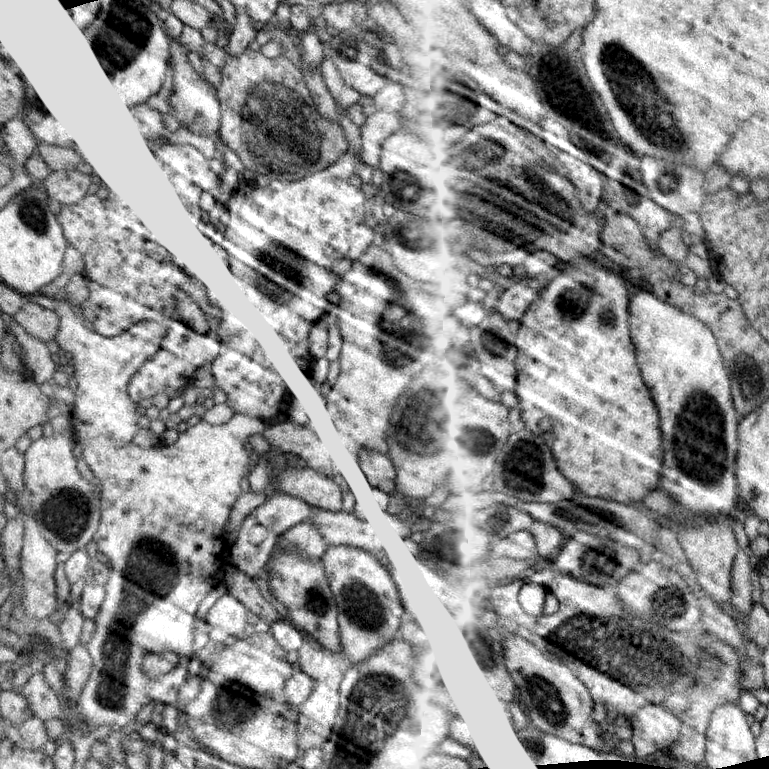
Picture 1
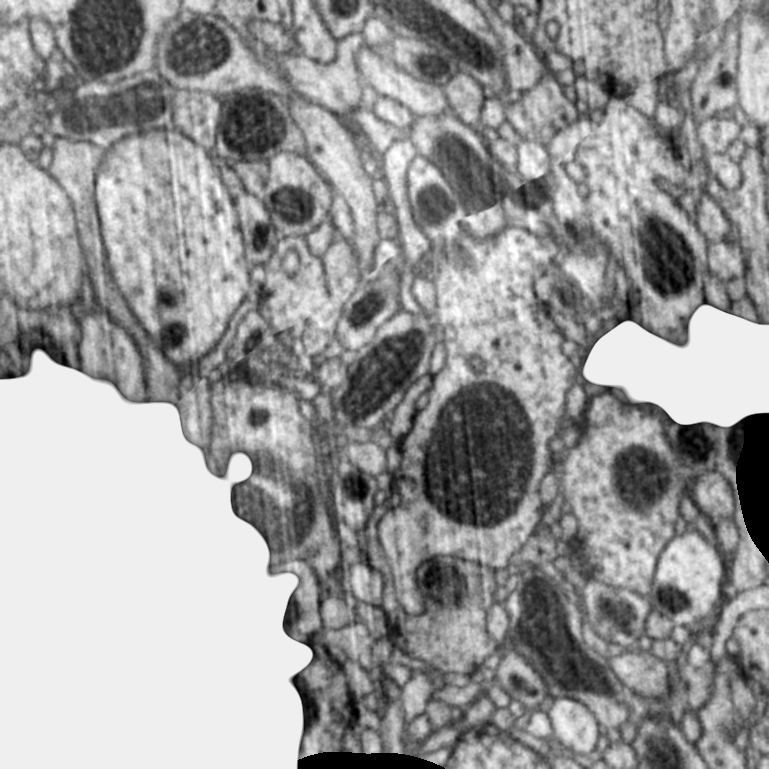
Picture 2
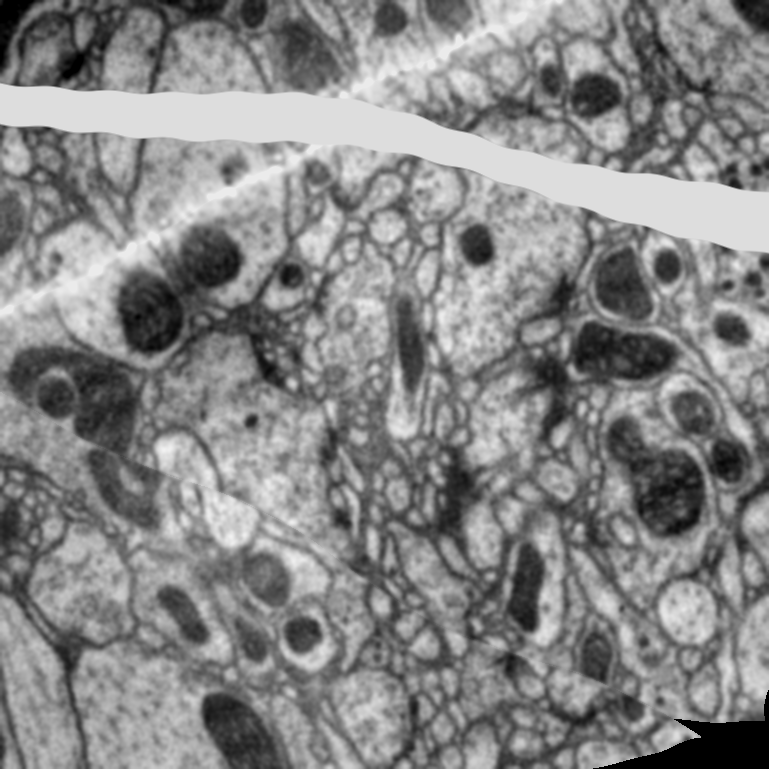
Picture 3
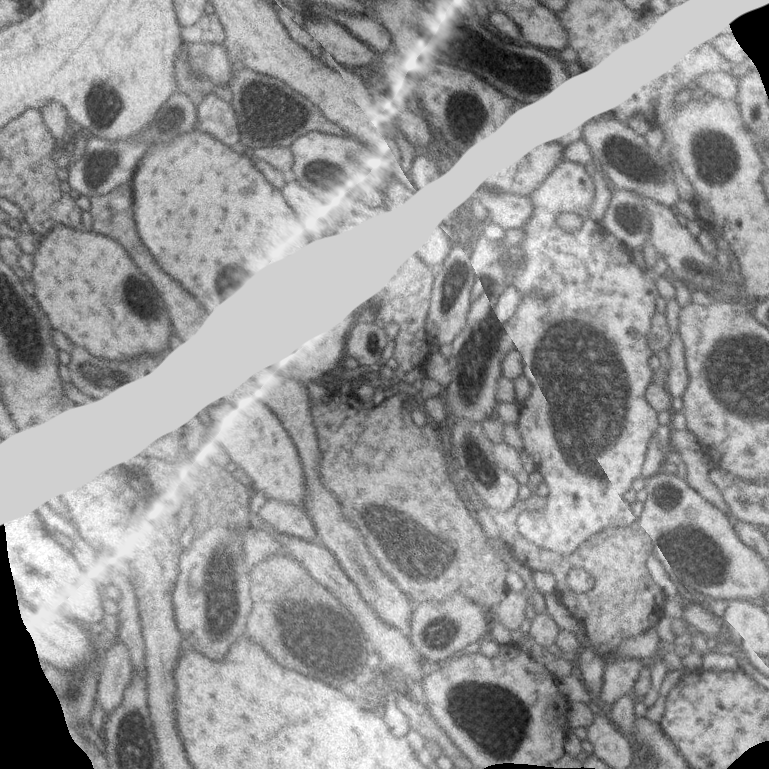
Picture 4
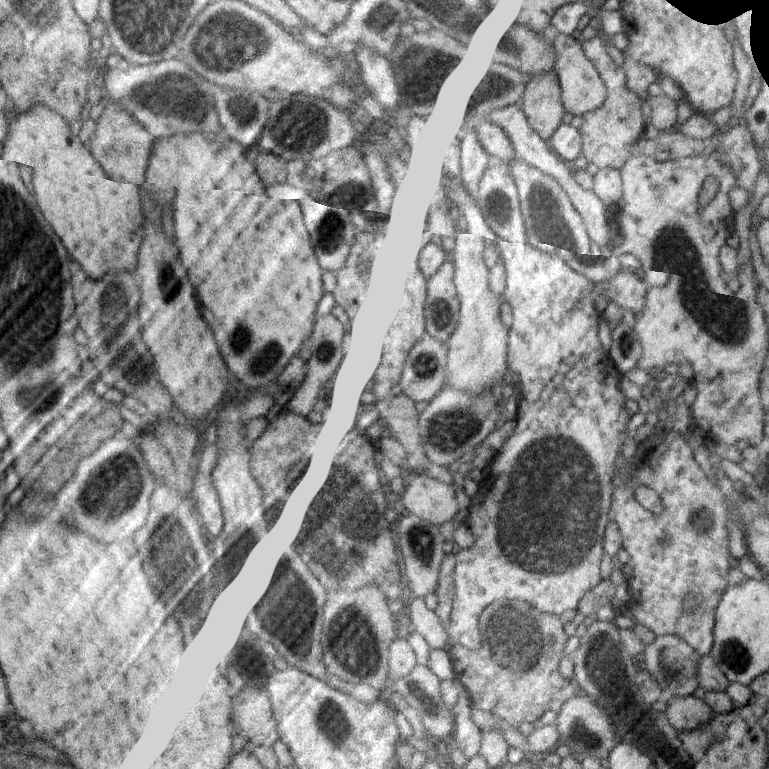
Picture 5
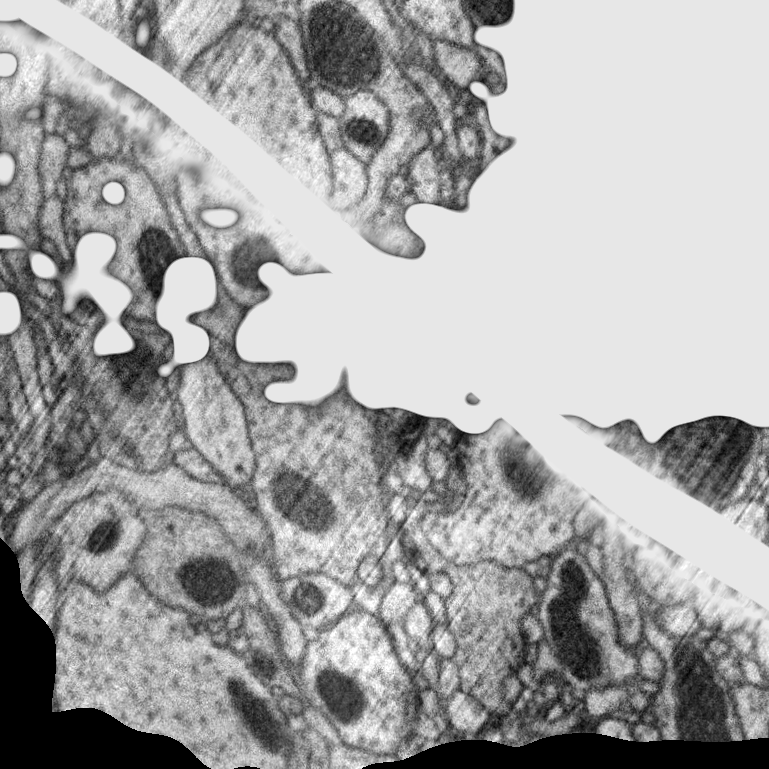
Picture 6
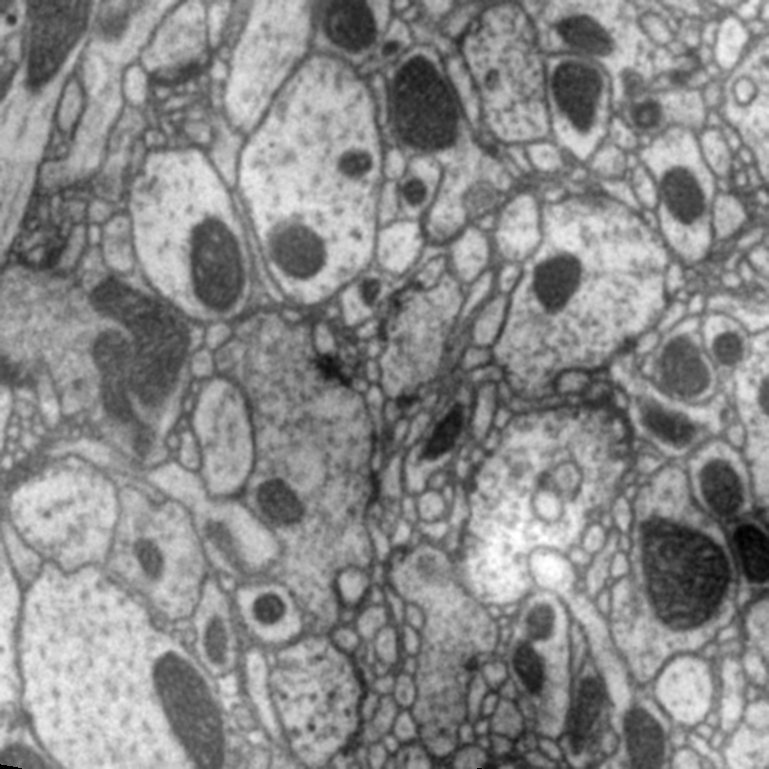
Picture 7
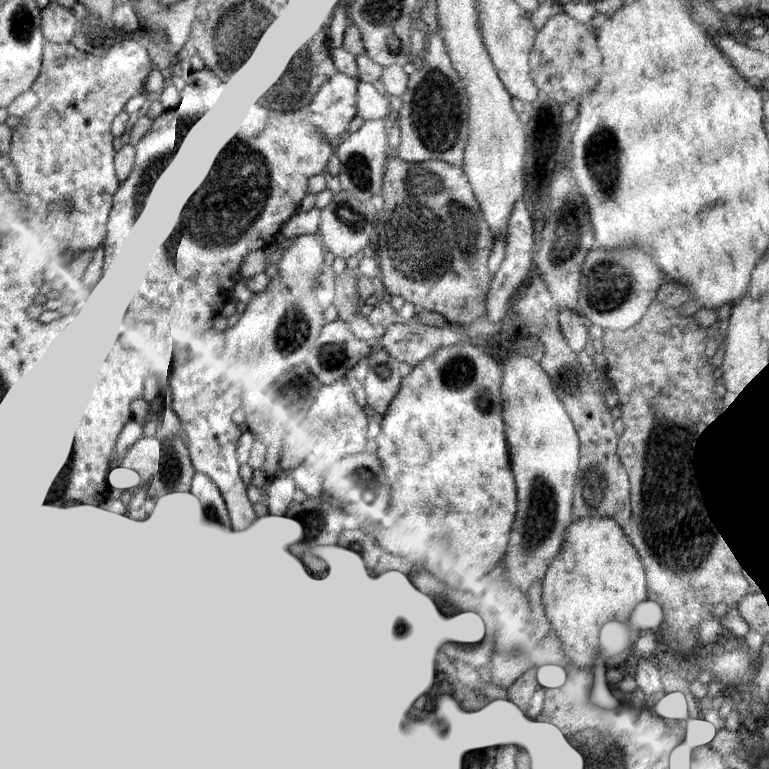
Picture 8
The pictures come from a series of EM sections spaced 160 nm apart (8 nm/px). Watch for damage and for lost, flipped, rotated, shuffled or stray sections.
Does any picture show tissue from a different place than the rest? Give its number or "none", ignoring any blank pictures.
none

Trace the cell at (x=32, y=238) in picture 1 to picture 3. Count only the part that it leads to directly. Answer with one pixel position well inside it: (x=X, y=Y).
(x=689, y=612)

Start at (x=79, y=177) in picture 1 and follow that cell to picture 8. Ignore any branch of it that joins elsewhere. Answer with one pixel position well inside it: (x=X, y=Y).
(x=58, y=23)

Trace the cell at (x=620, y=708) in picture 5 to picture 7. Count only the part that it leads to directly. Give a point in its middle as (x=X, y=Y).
(x=538, y=653)

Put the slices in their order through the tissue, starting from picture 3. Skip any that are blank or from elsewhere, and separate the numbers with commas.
3, 7, 6, 4, 2, 5, 8, 1

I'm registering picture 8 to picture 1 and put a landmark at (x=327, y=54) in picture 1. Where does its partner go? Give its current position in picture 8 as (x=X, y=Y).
(x=354, y=12)

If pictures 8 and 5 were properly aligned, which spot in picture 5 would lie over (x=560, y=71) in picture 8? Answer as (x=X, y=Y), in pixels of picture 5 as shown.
(x=247, y=694)

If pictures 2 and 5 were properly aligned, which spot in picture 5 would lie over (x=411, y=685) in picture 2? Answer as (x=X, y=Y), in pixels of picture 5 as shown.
(x=471, y=734)

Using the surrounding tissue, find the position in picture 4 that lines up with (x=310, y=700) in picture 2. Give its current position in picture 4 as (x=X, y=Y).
(x=514, y=701)

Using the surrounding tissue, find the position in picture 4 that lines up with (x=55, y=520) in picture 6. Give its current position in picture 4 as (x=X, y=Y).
(x=157, y=632)

